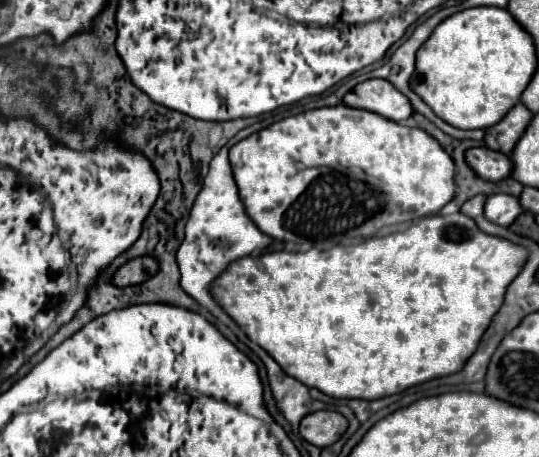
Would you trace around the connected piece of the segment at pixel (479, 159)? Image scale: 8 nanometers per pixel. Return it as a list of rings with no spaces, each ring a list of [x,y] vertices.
[[[471,148],[465,152],[467,166],[483,180],[503,180],[511,172],[511,158],[489,148]]]

